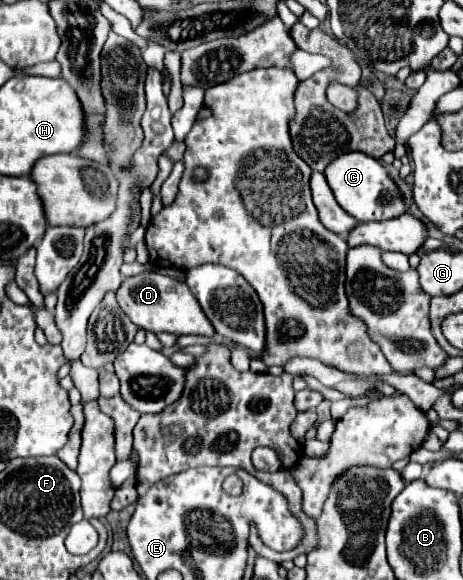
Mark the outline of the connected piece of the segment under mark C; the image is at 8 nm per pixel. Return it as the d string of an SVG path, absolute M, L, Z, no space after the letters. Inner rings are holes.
M350 151L336 157L326 167L324 175L328 179L330 189L334 191L338 205L358 221L386 221L408 211L408 205L404 203L404 195L398 191L386 167L378 159L362 151ZM382 191L384 191L384 199L382 199Z

